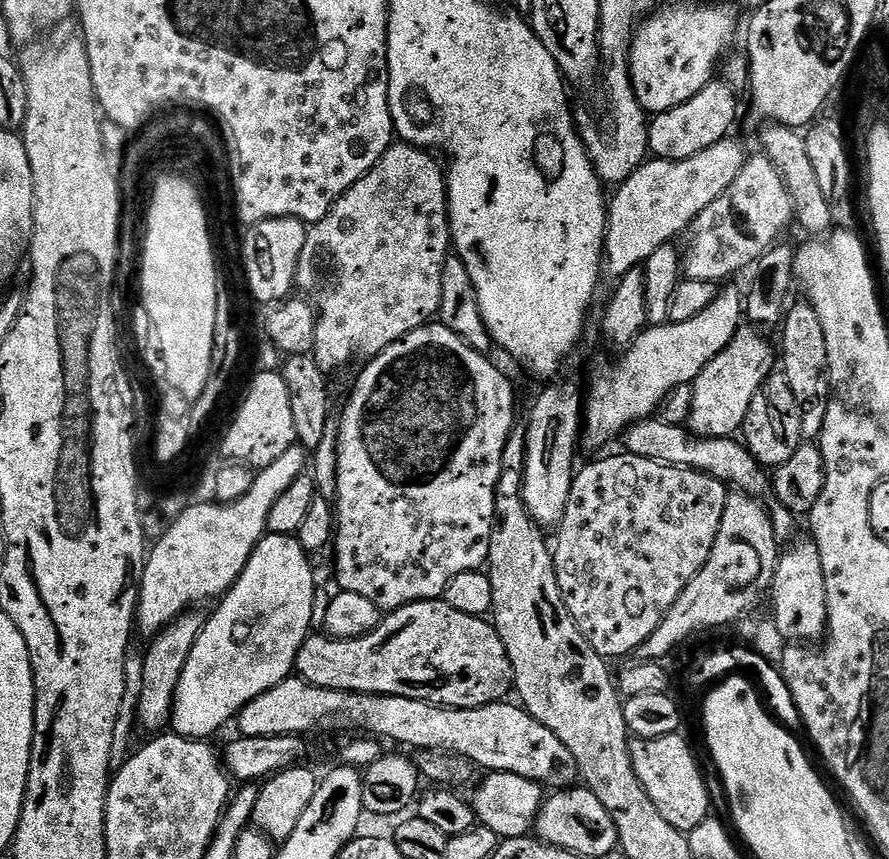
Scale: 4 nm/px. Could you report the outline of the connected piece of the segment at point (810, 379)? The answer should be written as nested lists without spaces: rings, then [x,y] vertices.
[[[801,302],[790,308],[783,313],[784,329],[780,332],[780,344],[778,340],[778,360],[781,365],[784,363],[784,377],[790,382],[794,402],[798,402],[802,418],[802,437],[805,441],[816,442],[822,434],[822,422],[826,422],[828,405],[834,396],[834,385],[827,377],[826,334],[822,334],[822,324],[812,304]]]

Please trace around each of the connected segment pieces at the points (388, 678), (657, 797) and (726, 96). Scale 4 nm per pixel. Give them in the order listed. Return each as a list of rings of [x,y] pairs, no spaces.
[[[443,598],[438,600],[419,600],[413,604],[402,606],[396,612],[389,612],[381,619],[380,625],[372,632],[367,632],[358,638],[346,638],[337,640],[327,634],[312,634],[304,641],[304,645],[298,650],[296,655],[295,671],[299,679],[308,684],[313,684],[326,690],[338,690],[339,692],[358,692],[361,694],[375,694],[377,696],[401,696],[402,698],[414,698],[427,704],[439,704],[442,708],[477,708],[487,704],[495,704],[503,701],[507,692],[511,693],[514,688],[512,678],[512,663],[504,649],[502,638],[496,632],[495,624],[489,622],[483,616],[471,616],[462,614],[462,610],[454,610]]]
[[[673,734],[653,740],[636,738],[629,743],[628,749],[634,774],[638,776],[638,782],[642,782],[642,790],[646,790],[646,794],[650,794],[650,802],[654,802],[654,806],[658,806],[658,814],[662,814],[662,818],[666,818],[666,822],[670,822],[670,826],[687,834],[693,832],[703,820],[709,819],[710,812],[708,812],[708,784],[704,781],[703,774],[700,773],[700,764],[696,761],[691,746],[682,737],[683,735]]]
[[[714,78],[690,102],[655,113],[648,125],[649,153],[662,160],[685,160],[725,139],[736,120],[736,96],[723,79]]]

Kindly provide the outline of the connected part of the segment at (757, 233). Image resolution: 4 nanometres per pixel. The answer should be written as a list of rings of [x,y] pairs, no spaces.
[[[763,154],[749,155],[742,170],[738,170],[738,178],[734,178],[734,182],[730,182],[730,186],[726,186],[726,190],[722,190],[722,194],[714,198],[714,202],[710,202],[710,206],[706,206],[706,210],[702,210],[702,214],[698,214],[698,218],[692,223],[686,236],[688,249],[683,249],[682,252],[683,275],[689,280],[716,284],[746,271],[751,264],[752,267],[759,265],[760,259],[777,247],[779,240],[776,239],[787,230],[788,223],[793,223],[793,220],[792,199],[774,162],[770,162]]]

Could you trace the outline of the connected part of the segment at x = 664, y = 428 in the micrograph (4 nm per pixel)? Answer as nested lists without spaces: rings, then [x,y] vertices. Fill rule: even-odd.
[[[659,418],[639,420],[623,433],[627,455],[650,458],[679,468],[696,468],[718,478],[723,484],[757,498],[773,495],[772,481],[764,465],[757,462],[748,445],[730,436],[698,436],[679,424],[668,424]]]

